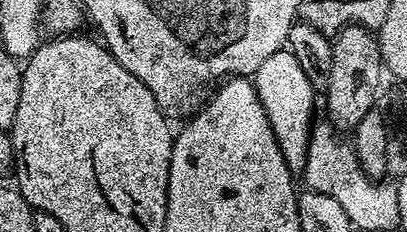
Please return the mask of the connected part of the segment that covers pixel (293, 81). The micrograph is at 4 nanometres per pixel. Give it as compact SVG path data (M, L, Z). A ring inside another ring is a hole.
M284 46L271 54L256 70L252 77L256 94L260 98L260 106L264 106L264 114L268 114L268 126L272 126L272 134L276 134L276 146L280 146L280 154L284 154L284 162L291 174L302 174L306 170L310 130L316 123L314 117L314 99L316 93L312 82L304 75L296 54Z

